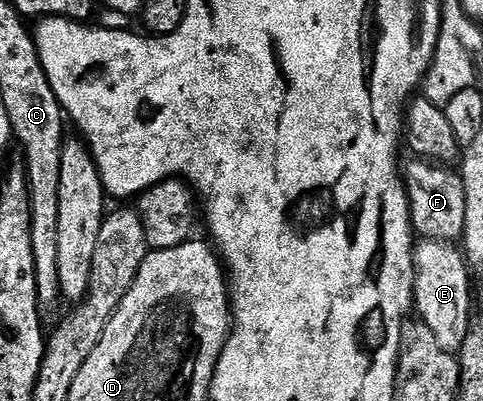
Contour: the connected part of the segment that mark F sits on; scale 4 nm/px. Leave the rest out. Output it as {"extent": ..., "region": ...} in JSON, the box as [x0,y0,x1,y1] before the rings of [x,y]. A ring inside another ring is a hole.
{"extent":[403,160,467,244],"region":[[[409,160],[409,163],[404,163],[403,166],[403,177],[405,180],[405,191],[407,192],[407,196],[409,197],[409,215],[411,216],[411,220],[413,221],[414,231],[422,239],[431,241],[431,242],[447,242],[450,244],[456,243],[458,239],[461,238],[461,233],[463,232],[463,219],[466,217],[467,213],[467,196],[463,196],[463,180],[461,179],[460,173],[456,169],[446,168],[443,166],[434,166],[428,162],[422,162],[420,160]]]}

